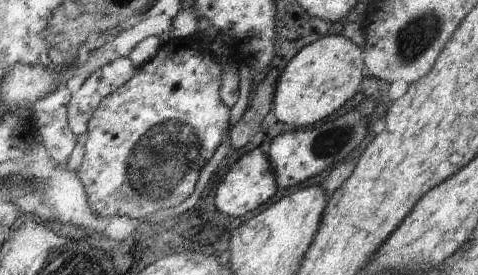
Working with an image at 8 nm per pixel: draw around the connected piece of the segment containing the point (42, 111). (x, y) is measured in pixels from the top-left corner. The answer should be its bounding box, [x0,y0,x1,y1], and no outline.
[31,82,78,168]

